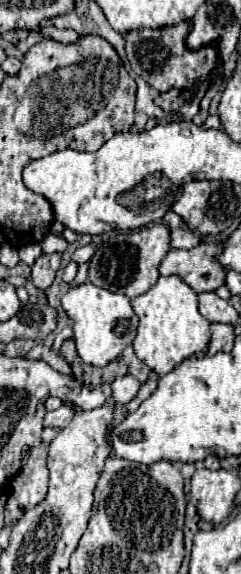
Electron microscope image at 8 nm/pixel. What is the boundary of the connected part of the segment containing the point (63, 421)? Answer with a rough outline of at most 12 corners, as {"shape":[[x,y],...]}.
{"shape":[[63,404],[47,412],[45,426],[65,428],[73,410]]}

